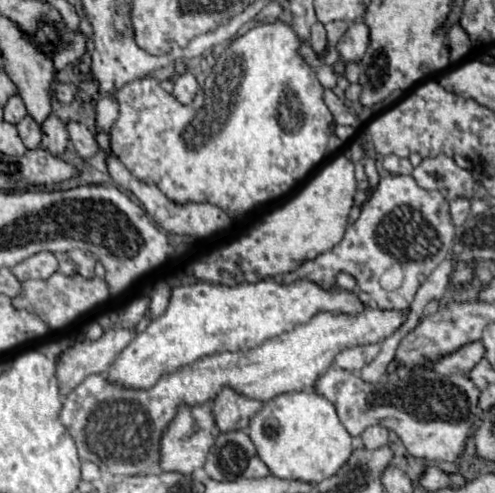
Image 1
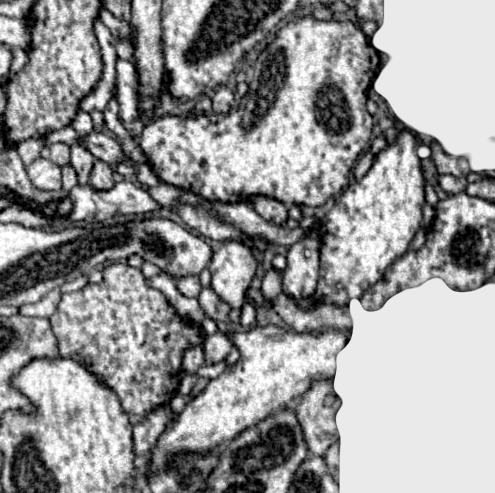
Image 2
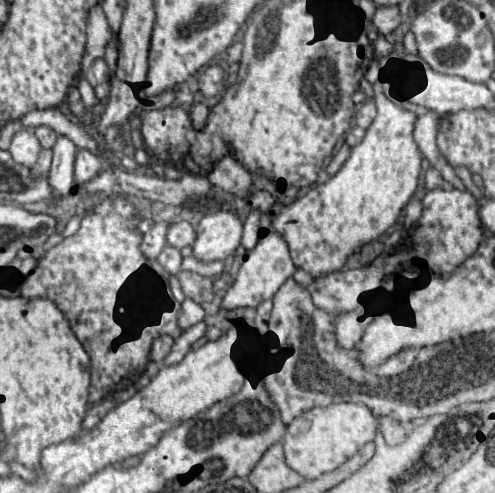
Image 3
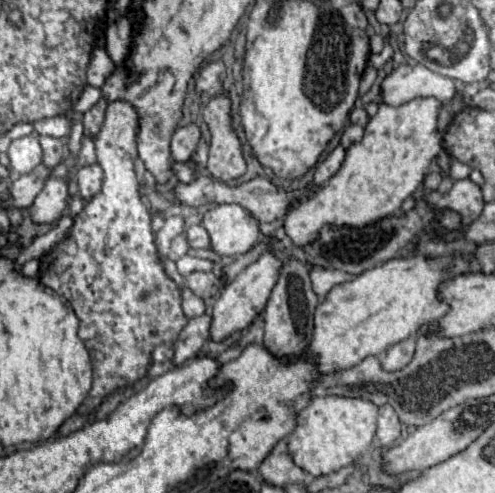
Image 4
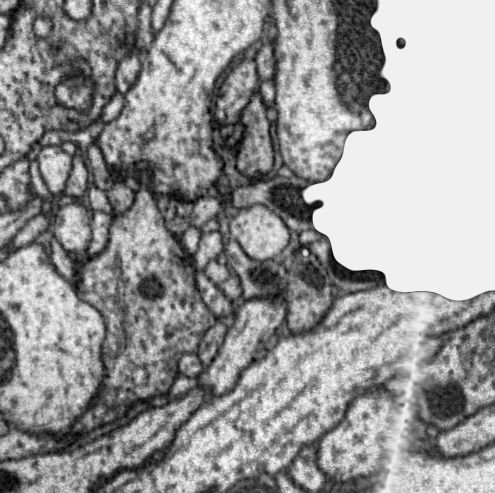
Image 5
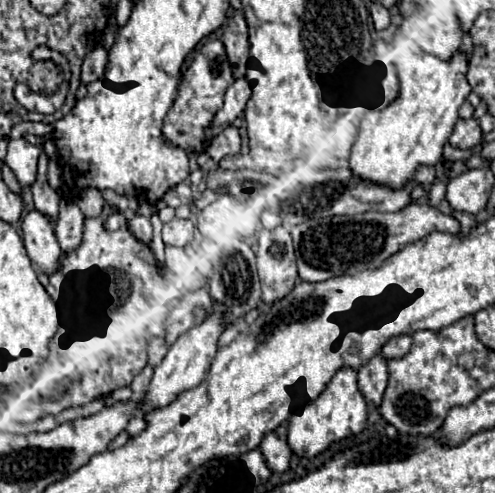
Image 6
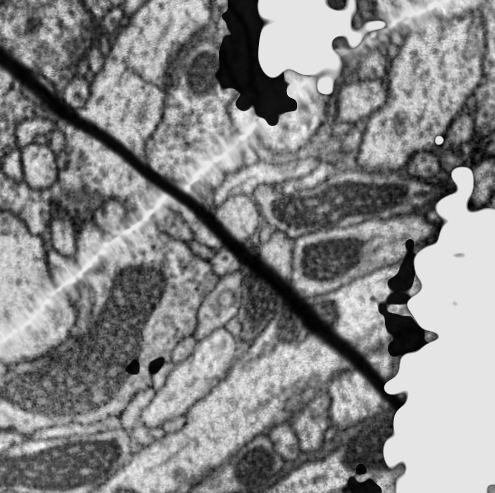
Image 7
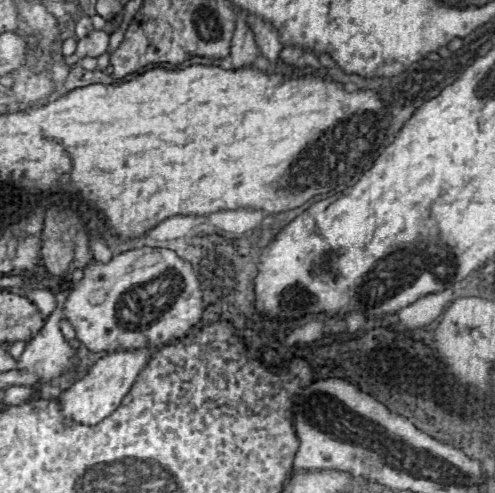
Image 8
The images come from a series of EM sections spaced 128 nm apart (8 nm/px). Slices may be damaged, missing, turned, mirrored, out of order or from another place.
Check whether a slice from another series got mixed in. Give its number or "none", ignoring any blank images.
8

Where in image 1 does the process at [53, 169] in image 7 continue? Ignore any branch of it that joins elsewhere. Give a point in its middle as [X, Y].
[4, 136]

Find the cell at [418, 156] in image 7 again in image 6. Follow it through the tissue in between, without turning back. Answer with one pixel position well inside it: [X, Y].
[424, 175]

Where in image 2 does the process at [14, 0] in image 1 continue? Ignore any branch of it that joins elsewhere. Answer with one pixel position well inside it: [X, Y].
[13, 33]

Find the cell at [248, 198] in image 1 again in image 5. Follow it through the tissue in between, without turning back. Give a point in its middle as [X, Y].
[336, 40]

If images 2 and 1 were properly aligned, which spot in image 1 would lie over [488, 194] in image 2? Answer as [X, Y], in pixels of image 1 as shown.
[431, 174]

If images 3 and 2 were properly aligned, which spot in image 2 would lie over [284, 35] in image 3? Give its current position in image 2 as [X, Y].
[294, 49]

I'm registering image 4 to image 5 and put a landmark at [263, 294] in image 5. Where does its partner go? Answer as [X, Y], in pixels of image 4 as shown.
[240, 285]

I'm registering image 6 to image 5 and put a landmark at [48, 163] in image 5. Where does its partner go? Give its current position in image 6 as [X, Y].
[12, 150]

